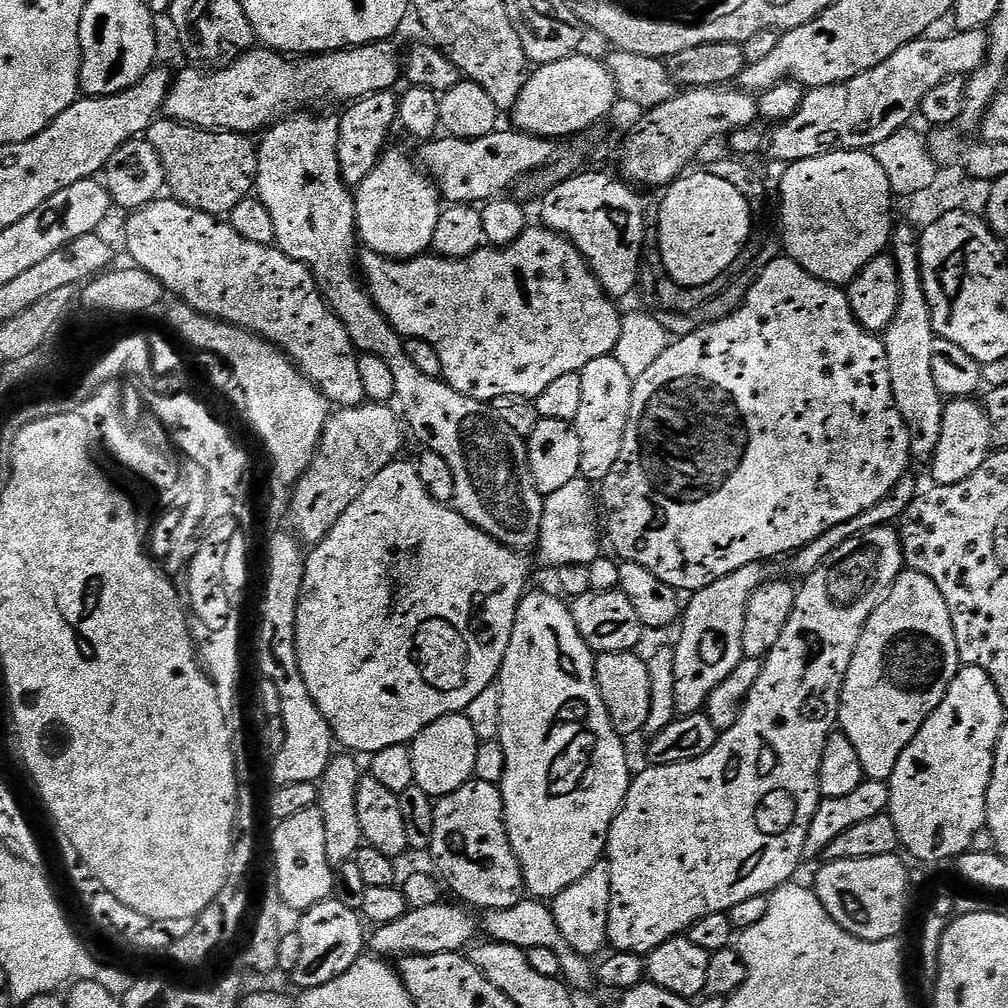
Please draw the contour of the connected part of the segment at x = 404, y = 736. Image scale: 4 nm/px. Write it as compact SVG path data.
M393 462L381 470L368 483L366 490L358 494L354 506L338 518L334 530L326 534L324 541L307 553L304 562L304 581L296 611L296 653L302 670L302 678L310 690L310 698L322 710L326 722L332 728L335 743L352 754L371 754L386 750L395 744L411 745L426 726L443 716L463 713L482 694L482 690L497 683L500 667L506 658L506 646L510 646L510 634L516 621L520 599L525 596L528 584L527 555L511 548L505 548L480 528L475 528L455 507L439 504L422 486L415 463Z

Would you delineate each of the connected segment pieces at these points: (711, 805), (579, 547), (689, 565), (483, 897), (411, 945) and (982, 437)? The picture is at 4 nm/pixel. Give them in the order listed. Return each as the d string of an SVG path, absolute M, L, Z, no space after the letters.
M881 526L879 528L868 528L865 532L860 532L854 538L850 538L846 542L842 542L842 546L838 546L838 550L834 550L828 557L817 566L814 571L807 573L803 577L804 585L799 585L796 601L794 602L794 610L790 614L790 618L786 622L786 626L782 630L782 634L778 638L778 642L774 642L774 646L768 651L767 656L763 657L760 665L760 673L758 674L758 682L754 682L754 686L750 690L750 694L744 700L744 706L740 710L740 717L734 726L730 726L730 730L719 733L716 745L710 750L706 750L706 754L702 754L702 758L694 758L690 762L674 762L673 764L654 764L645 767L645 772L637 771L632 778L632 785L626 794L626 798L622 802L622 806L618 810L618 814L612 819L612 825L608 831L608 847L606 849L606 863L610 870L610 918L608 919L608 944L618 952L635 952L637 954L647 954L654 951L658 946L662 946L662 942L666 942L670 938L687 933L688 929L696 924L702 918L706 918L710 914L718 914L726 912L738 906L738 902L746 902L746 898L758 898L759 896L768 896L781 888L784 884L789 883L793 879L792 876L796 872L796 867L799 866L800 860L805 859L804 847L806 846L806 834L810 830L810 822L814 818L816 808L821 802L820 794L820 769L824 766L824 751L826 750L826 742L832 737L834 729L838 724L840 715L840 691L844 685L846 674L850 670L850 662L854 658L854 650L858 646L858 638L862 634L862 630L866 626L866 622L870 618L870 614L874 614L874 610L884 601L888 591L892 589L892 584L900 577L901 572L905 571L906 565L904 562L904 551L900 545L900 533L895 527Z
M578 478L574 482L566 482L562 490L546 498L546 540L548 536L548 556L553 565L589 565L599 558L602 554L602 532L596 529L596 516L598 520L598 500L591 480Z
M791 258L783 259L770 261L760 276L758 272L737 312L694 330L694 334L673 339L671 346L654 361L654 366L637 378L632 386L630 418L626 422L620 457L598 488L602 516L608 519L606 540L612 543L611 551L621 561L646 566L654 578L662 578L666 586L684 594L702 590L710 586L710 582L718 582L718 578L742 570L742 566L769 562L775 556L792 554L806 547L814 538L826 534L826 530L834 530L834 526L842 526L878 506L909 471L912 443L906 422L894 402L890 362L883 339L875 332L866 331L854 318L843 287L811 276Z
M475 778L468 780L458 790L454 790L454 794L439 797L435 801L436 813L434 814L434 834L432 835L432 847L430 849L430 857L436 863L435 871L438 873L439 879L453 892L457 901L463 902L465 905L471 906L473 909L493 908L494 910L506 910L510 906L518 906L520 900L525 899L526 889L524 886L524 875L518 866L518 858L514 854L514 850L510 846L510 838L506 834L506 826L504 825L504 799L500 793L499 787L490 782L482 782Z
M441 902L434 906L413 908L402 918L398 918L398 922L379 925L373 931L376 933L373 936L371 933L370 936L371 951L380 958L392 958L388 956L400 958L405 954L429 956L447 952L463 953L477 939L475 936L478 936L478 924L473 917L472 920L468 917L469 909L467 907L456 902L451 903Z
M972 398L949 399L945 403L942 414L942 434L938 438L938 446L930 461L931 483L954 486L958 482L970 478L970 474L974 474L974 470L978 470L978 466L982 466L982 462L986 462L986 458L993 448L992 427L987 414L984 413L983 403Z

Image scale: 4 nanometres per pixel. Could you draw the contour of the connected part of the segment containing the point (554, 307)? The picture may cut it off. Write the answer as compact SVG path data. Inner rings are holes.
M529 226L512 244L485 246L464 260L446 260L435 254L418 256L415 260L389 260L379 256L377 252L364 250L359 253L358 268L366 281L369 296L390 322L390 326L408 340L421 340L434 346L438 354L438 362L442 362L440 376L444 383L458 390L458 394L466 394L466 398L485 402L497 400L502 394L522 394L534 398L542 394L542 390L546 390L550 382L562 378L562 374L580 373L586 366L586 362L594 362L594 358L613 355L618 346L622 312L612 305L615 304L613 297L609 296L600 285L600 281L584 261L584 255L565 236L559 236L558 233L543 226Z

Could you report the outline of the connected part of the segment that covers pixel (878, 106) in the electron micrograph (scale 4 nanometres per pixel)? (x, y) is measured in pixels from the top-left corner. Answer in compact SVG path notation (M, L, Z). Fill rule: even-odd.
M953 31L953 36L940 36L937 40L921 38L902 46L902 50L894 50L886 62L874 66L866 74L858 74L850 78L845 84L831 84L814 88L804 93L804 101L798 106L798 110L785 120L779 121L768 140L768 152L776 160L783 162L795 162L821 156L824 152L838 152L844 150L871 150L880 142L890 138L900 129L907 129L911 116L915 117L920 111L922 98L938 86L938 82L946 82L946 78L971 76L988 53L988 37L983 31L962 32Z

